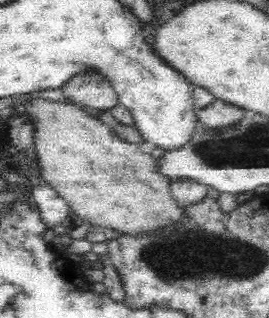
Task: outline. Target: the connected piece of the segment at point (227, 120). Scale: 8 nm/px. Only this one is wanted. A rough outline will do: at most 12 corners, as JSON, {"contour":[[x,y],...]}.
{"contour":[[220,99],[196,110],[208,129],[238,123],[245,111]]}

